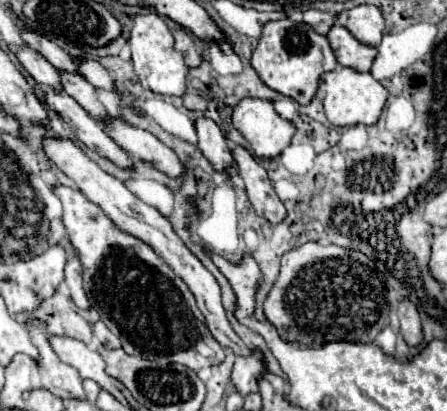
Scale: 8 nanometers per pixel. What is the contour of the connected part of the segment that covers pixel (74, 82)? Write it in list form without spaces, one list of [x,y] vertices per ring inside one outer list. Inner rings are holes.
[[[58,70],[58,74],[60,74],[60,82],[62,82],[64,92],[70,94],[92,118],[102,120],[108,114],[104,110],[104,106],[96,100],[94,86],[84,76],[80,76],[78,72],[66,72],[66,70]]]

